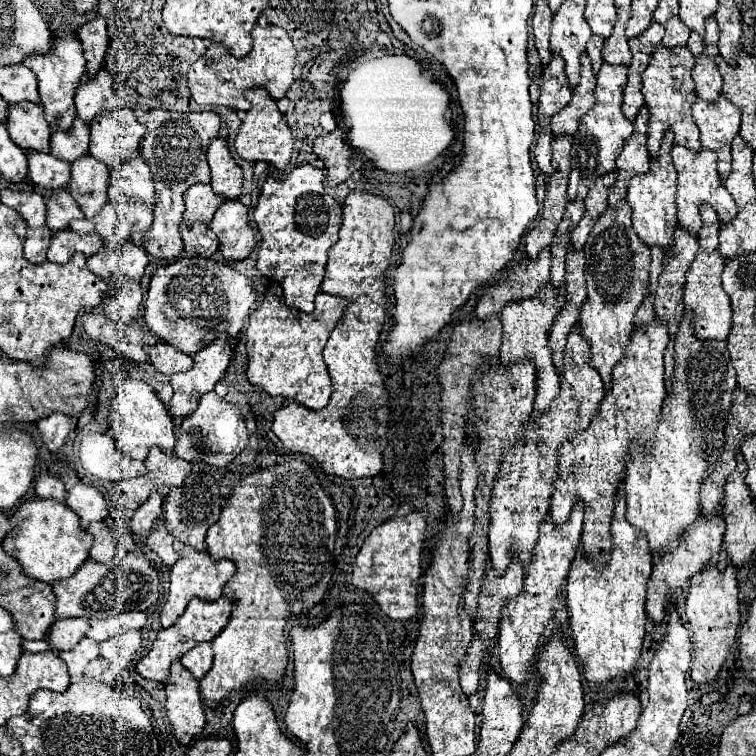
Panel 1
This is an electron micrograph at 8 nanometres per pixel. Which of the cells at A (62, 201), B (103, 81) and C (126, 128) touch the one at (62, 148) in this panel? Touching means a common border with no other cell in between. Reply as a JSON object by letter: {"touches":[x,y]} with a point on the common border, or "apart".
{"A":"apart","B":{"touches":[83,121]},"C":{"touches":[89,139]}}

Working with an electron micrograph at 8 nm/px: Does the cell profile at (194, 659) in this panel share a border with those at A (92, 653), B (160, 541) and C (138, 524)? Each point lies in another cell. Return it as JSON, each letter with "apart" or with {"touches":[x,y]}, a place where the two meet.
{"A":"apart","B":"apart","C":"apart"}

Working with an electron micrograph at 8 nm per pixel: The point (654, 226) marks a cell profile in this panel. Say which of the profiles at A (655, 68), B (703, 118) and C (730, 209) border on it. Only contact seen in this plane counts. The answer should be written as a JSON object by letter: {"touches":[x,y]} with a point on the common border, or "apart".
{"A":{"touches":[662,139]},"B":"apart","C":{"touches":[676,183]}}

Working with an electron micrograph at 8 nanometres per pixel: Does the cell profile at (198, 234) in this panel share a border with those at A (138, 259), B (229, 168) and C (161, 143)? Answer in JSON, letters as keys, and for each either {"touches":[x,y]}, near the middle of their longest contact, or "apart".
{"A":"apart","B":{"touches":[215,192]},"C":{"touches":[183,210]}}

